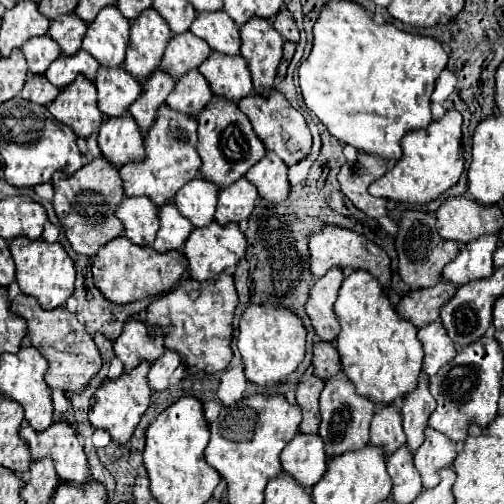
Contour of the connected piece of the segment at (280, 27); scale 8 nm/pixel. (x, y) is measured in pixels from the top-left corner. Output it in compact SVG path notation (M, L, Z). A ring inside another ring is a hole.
M280 9L278 15L274 17L274 29L288 41L298 41L298 27L296 27L296 21L292 17L292 13L288 13L288 9Z

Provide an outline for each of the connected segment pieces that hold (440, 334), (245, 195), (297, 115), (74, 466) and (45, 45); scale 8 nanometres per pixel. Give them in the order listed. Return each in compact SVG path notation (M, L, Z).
M434 321L432 325L426 325L418 331L418 339L424 345L424 367L422 373L426 375L434 375L436 371L440 371L440 367L444 367L448 361L454 359L456 349L452 345L452 339L448 337L442 321Z
M240 177L236 185L228 185L228 189L220 191L216 221L226 225L230 221L246 219L252 213L256 201L258 201L256 187L246 177Z
M272 89L268 97L262 97L262 95L256 95L256 93L246 95L244 99L238 101L238 107L240 107L242 113L248 115L256 135L264 141L266 149L272 149L286 165L294 165L296 161L306 157L306 153L312 147L310 129L306 125L306 119L302 117L302 113L296 111L280 91Z
M56 421L44 433L36 433L28 423L20 429L20 437L28 443L34 461L52 457L56 473L62 481L88 481L88 459L72 423Z
M48 35L30 37L22 45L22 51L24 51L24 57L28 61L28 71L30 73L44 73L48 69L48 65L60 55L60 47Z

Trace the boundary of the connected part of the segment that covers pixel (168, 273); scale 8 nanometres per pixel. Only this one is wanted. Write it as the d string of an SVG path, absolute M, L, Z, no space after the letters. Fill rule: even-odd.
M124 235L108 241L108 245L100 249L92 265L96 287L112 303L132 303L150 295L164 295L180 281L186 269L188 269L188 259L182 251L158 253L152 247L134 245Z

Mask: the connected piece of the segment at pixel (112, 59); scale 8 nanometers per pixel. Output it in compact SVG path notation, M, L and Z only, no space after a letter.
M108 5L88 25L82 49L96 57L100 65L122 65L128 45L128 29L130 21L116 9L116 5Z

